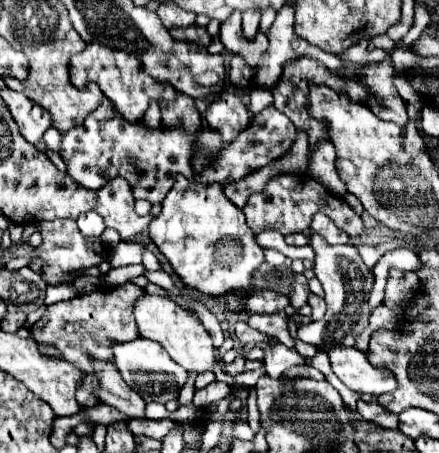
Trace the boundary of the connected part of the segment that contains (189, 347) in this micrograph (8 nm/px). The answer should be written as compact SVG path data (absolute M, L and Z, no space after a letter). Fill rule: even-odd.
M144 294L134 304L134 316L136 316L136 324L138 324L138 330L140 330L140 336L160 342L166 348L166 352L180 366L184 366L188 372L202 374L202 372L212 372L214 370L214 366L216 366L216 348L212 346L210 334L204 330L204 326L196 318L192 318L176 302L166 300L162 296Z

